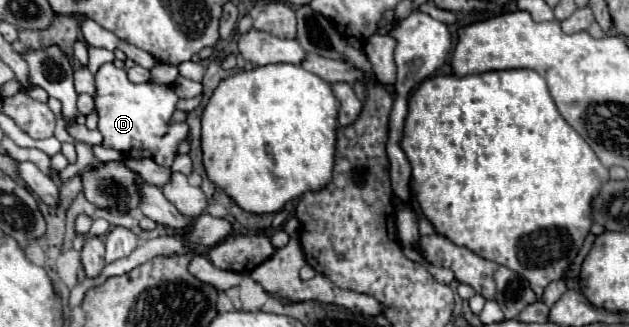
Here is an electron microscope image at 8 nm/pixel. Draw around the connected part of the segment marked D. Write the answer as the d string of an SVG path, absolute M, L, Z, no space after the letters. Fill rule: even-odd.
M105 63L99 67L97 75L95 75L95 107L97 107L97 115L99 115L99 131L103 135L103 147L111 147L117 149L129 157L135 159L143 159L143 157L151 157L155 163L169 167L175 159L175 149L177 145L187 139L187 125L169 125L171 115L175 111L175 103L179 101L179 97L175 95L171 85L157 85L157 83L141 83L135 85L127 79L127 73L123 69L117 69L113 63Z

